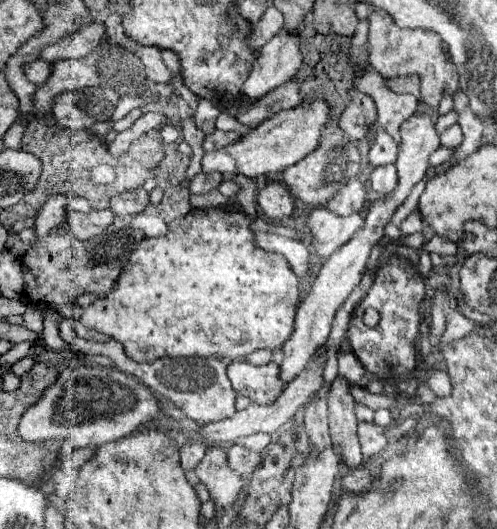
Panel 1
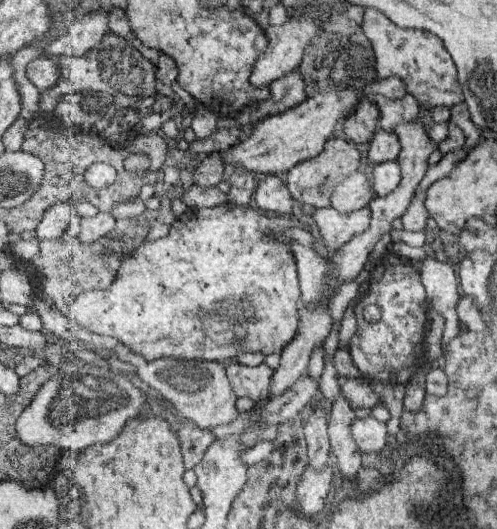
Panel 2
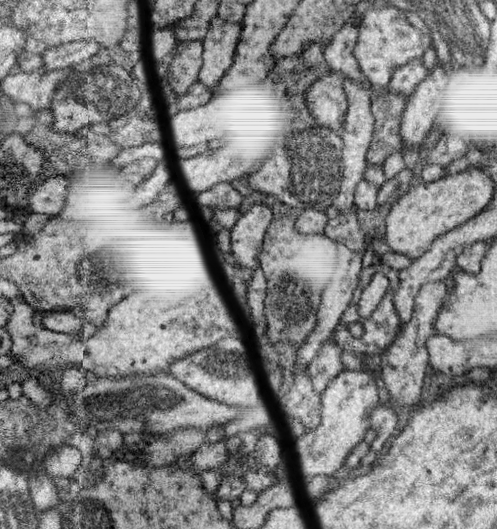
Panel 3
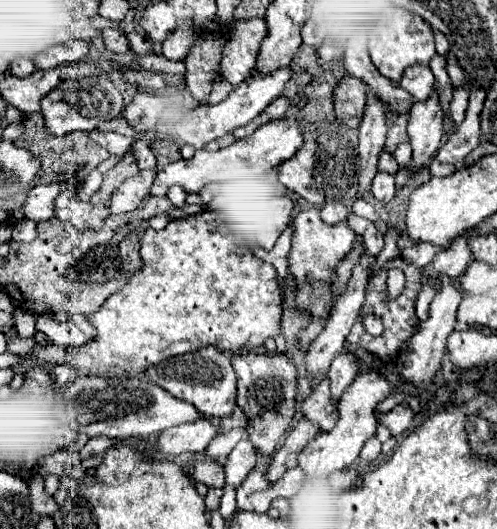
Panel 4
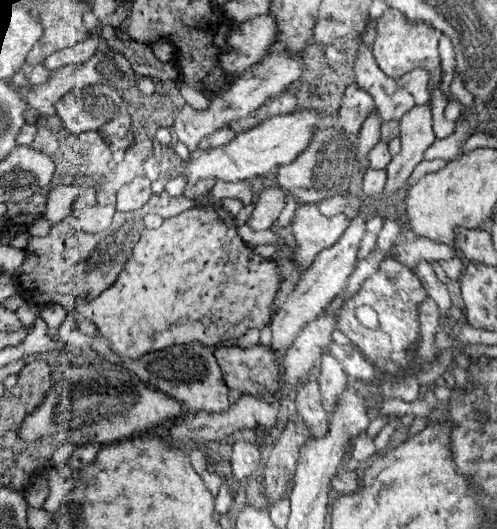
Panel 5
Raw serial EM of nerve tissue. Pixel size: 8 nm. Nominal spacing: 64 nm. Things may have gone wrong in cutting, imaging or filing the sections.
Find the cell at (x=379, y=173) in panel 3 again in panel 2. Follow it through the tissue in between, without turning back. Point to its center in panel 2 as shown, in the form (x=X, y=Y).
(x=385, y=147)

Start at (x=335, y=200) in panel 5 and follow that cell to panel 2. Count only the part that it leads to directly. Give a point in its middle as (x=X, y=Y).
(x=355, y=193)

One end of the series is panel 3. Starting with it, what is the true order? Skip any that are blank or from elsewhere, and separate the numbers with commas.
3, 4, 5, 1, 2

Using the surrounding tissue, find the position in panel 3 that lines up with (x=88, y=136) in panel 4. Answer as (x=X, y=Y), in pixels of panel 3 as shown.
(x=106, y=131)

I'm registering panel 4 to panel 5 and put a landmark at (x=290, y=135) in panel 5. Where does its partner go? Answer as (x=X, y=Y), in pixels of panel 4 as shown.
(x=291, y=133)

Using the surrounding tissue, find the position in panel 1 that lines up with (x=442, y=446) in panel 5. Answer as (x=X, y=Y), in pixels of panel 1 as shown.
(x=452, y=441)

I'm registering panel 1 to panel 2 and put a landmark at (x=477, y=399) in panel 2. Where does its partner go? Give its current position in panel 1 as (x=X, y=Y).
(x=477, y=399)

